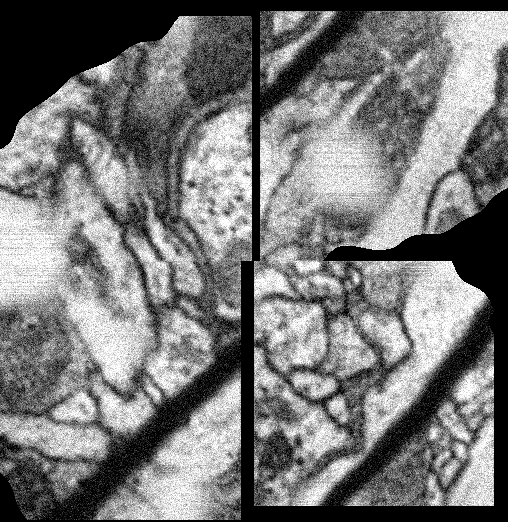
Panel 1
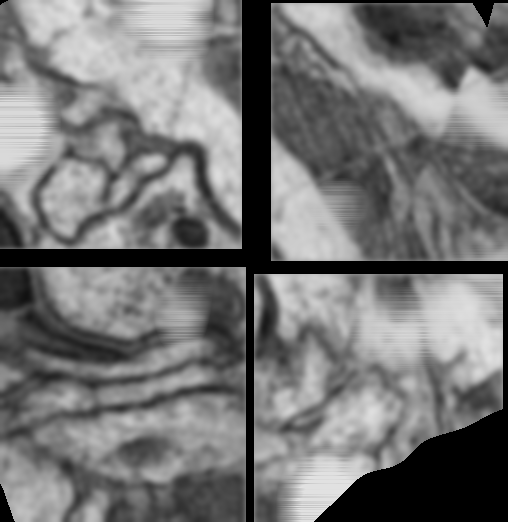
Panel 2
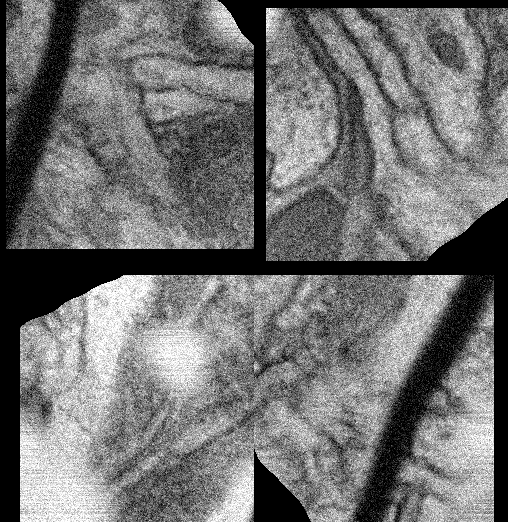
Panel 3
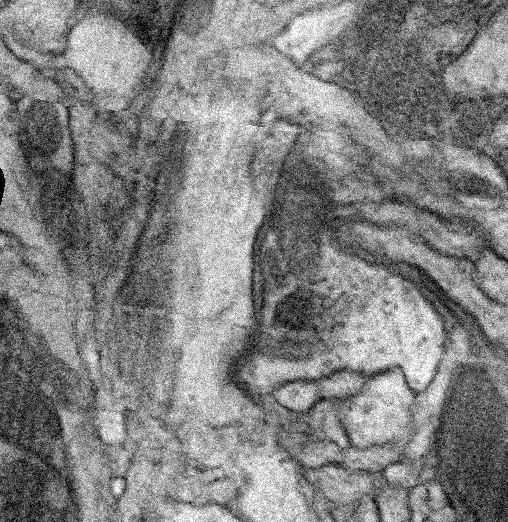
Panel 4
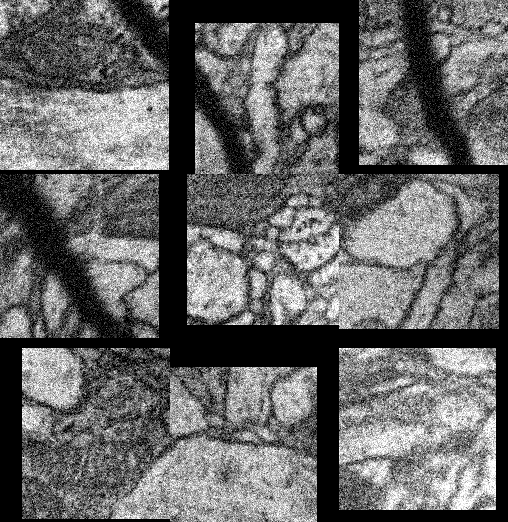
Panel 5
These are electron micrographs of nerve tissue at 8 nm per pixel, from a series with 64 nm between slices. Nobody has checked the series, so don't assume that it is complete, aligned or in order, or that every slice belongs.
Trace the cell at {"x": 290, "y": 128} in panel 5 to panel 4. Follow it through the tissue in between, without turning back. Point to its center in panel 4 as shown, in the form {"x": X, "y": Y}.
{"x": 209, "y": 475}

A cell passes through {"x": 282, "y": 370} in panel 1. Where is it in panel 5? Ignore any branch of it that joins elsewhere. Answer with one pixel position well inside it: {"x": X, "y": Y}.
{"x": 213, "y": 285}

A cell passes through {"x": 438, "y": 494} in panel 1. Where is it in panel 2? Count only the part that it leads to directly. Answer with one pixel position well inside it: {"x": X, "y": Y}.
{"x": 338, "y": 77}

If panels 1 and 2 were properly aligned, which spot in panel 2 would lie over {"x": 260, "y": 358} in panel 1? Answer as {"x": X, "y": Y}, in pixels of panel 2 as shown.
{"x": 94, "y": 225}

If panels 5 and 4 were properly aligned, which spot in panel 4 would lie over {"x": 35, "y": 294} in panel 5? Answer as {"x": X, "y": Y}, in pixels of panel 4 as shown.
{"x": 400, "y": 216}

